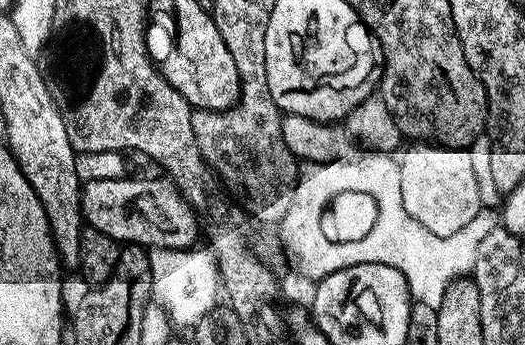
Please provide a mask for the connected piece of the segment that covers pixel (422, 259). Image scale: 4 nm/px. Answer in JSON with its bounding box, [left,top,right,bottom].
[397,207,498,309]

